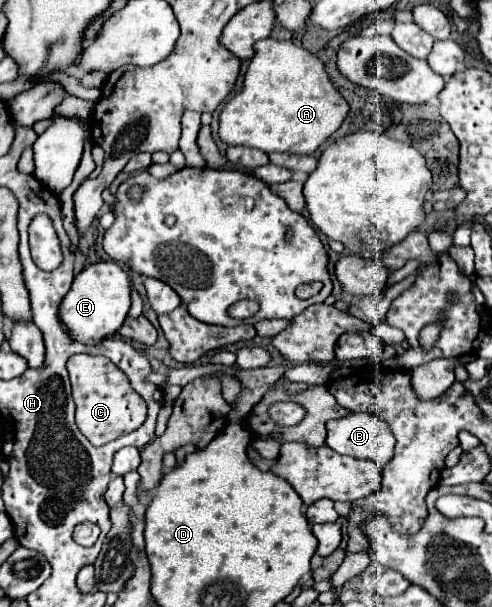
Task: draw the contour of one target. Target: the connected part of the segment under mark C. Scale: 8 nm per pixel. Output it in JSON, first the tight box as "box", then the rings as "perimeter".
{"box":[68,355,146,447],"perimeter":[[[74,355],[68,361],[72,397],[76,403],[76,425],[82,435],[96,447],[136,431],[146,421],[146,403],[132,391],[126,375],[108,359],[98,355]]]}

